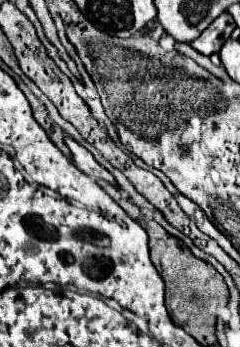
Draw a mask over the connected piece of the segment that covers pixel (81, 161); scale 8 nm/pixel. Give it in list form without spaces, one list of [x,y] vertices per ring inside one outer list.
[[[65,136],[65,144],[69,146],[69,150],[71,150],[71,154],[73,154],[73,164],[75,164],[77,168],[81,168],[81,170],[83,170],[87,176],[91,176],[93,180],[103,178],[103,180],[107,180],[109,184],[115,184],[115,186],[117,186],[117,180],[113,178],[113,174],[111,174],[107,168],[103,168],[103,166],[93,158],[93,154],[91,154],[87,148],[79,146],[71,136]]]

